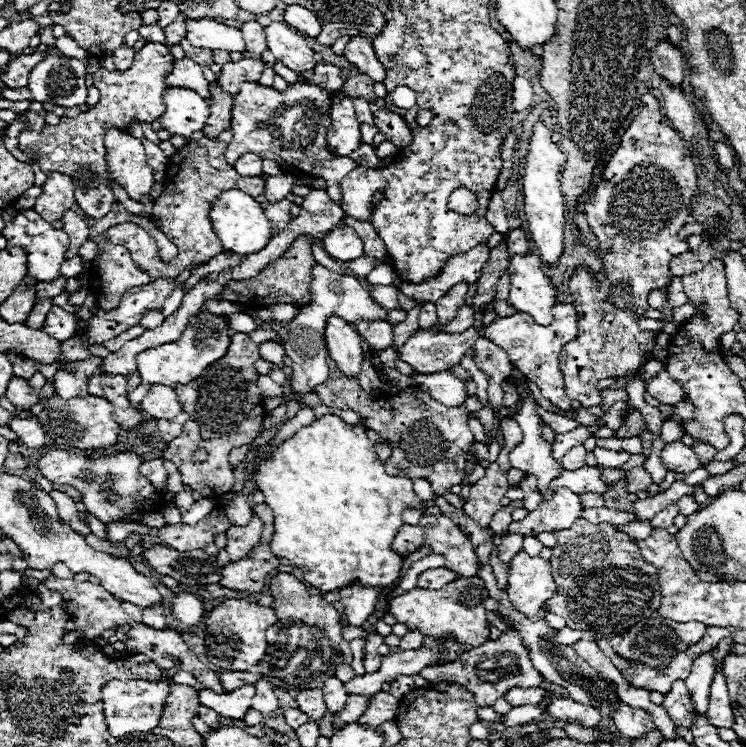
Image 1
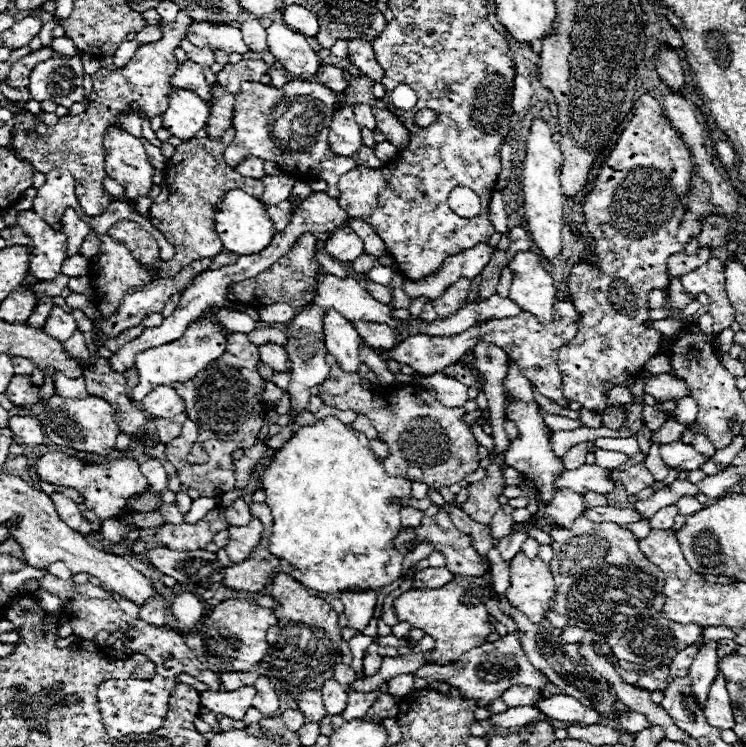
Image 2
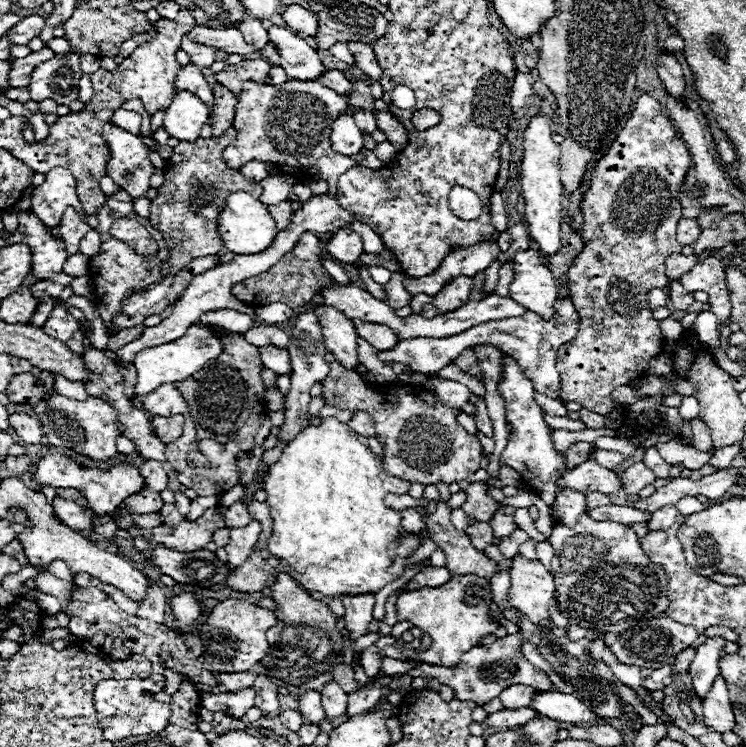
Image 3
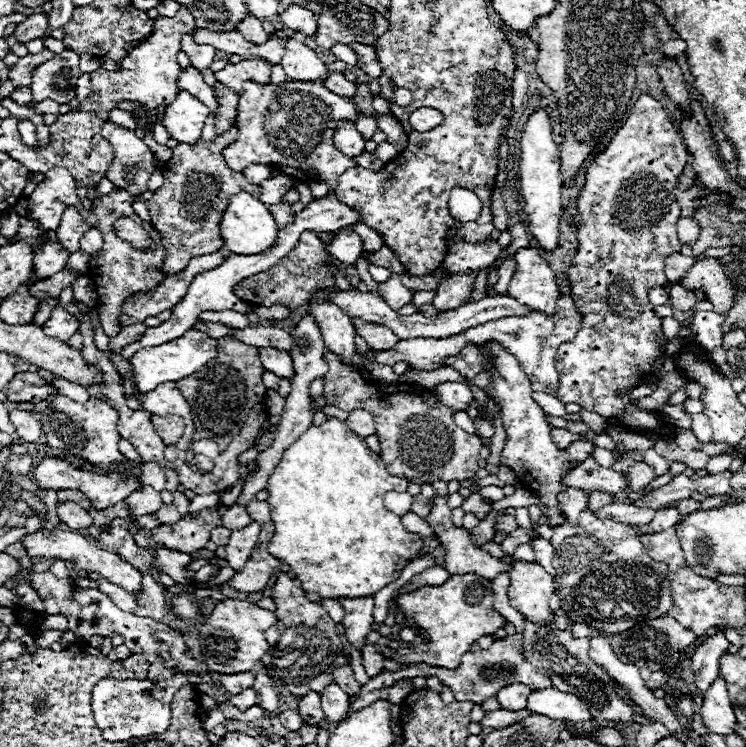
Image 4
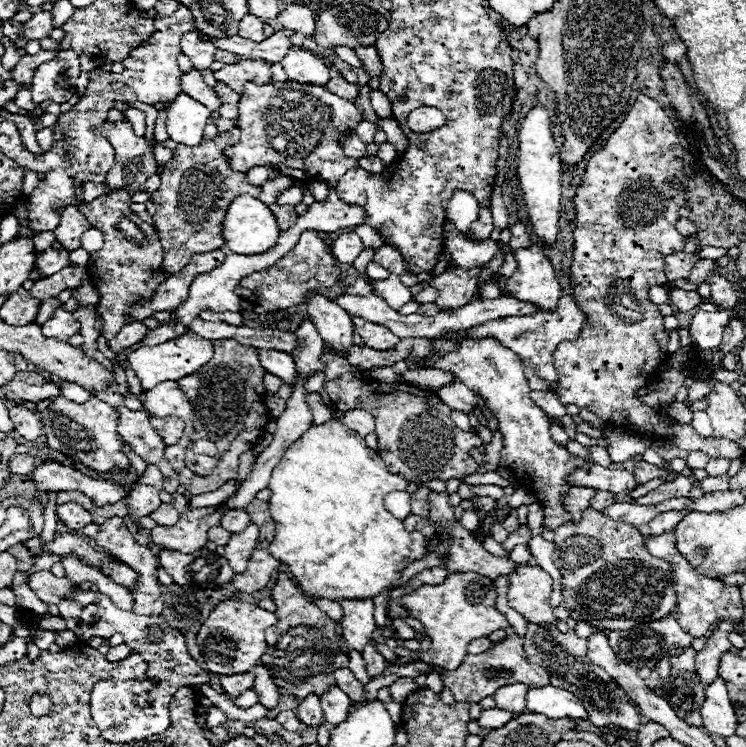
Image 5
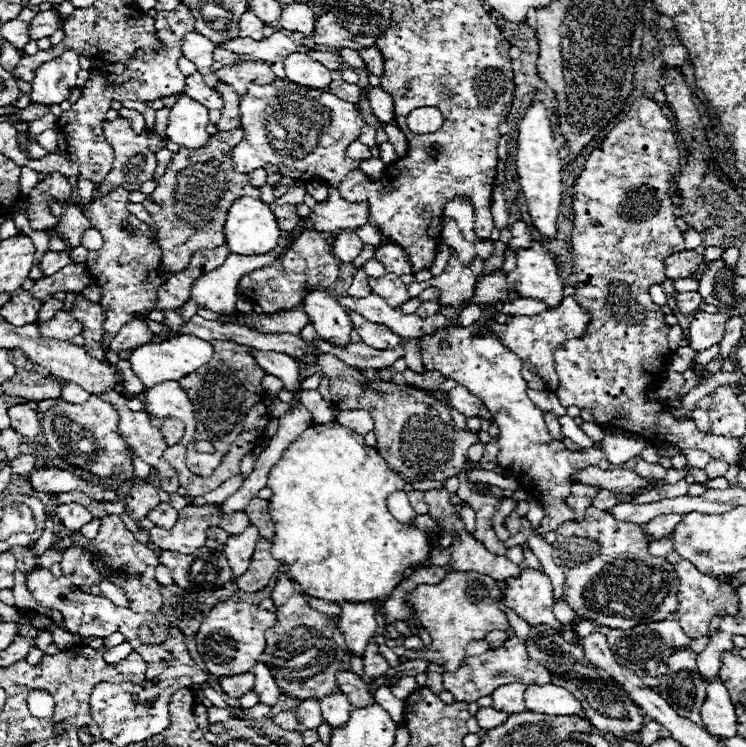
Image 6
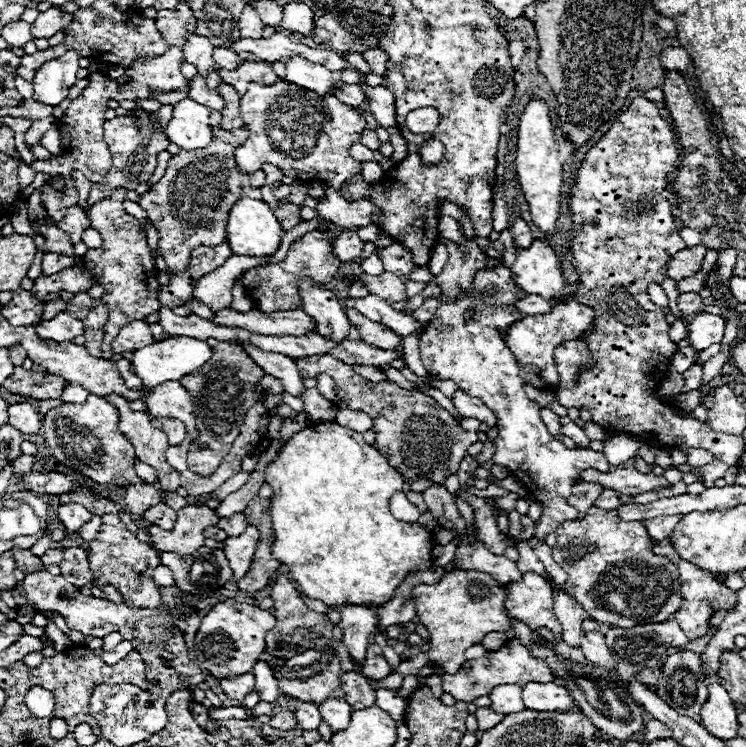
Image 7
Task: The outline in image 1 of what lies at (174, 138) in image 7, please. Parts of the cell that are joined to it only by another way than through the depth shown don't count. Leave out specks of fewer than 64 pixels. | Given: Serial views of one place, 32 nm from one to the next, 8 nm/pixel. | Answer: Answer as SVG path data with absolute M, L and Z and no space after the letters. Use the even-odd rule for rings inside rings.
M168 88L164 92L166 112L160 116L162 128L170 134L190 138L206 126L210 116L208 102L190 88Z

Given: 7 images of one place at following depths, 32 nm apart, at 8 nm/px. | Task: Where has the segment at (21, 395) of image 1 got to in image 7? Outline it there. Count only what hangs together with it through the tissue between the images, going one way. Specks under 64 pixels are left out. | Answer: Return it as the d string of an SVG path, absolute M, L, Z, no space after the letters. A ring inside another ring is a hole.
M14 368L14 376L10 376L2 388L8 394L20 394L34 400L48 400L48 398L60 398L64 386L68 382L54 374L36 374L24 368Z

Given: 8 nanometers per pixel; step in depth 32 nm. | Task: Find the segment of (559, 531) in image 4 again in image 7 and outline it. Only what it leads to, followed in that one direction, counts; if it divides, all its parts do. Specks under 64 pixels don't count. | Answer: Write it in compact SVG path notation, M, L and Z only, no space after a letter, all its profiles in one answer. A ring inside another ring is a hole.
M592 506L582 520L566 520L556 530L552 558L568 572L564 590L574 596L588 618L608 626L632 628L634 624L670 620L682 604L676 566L664 556L652 554L650 548L652 538L642 522L624 522L614 510L606 512Z

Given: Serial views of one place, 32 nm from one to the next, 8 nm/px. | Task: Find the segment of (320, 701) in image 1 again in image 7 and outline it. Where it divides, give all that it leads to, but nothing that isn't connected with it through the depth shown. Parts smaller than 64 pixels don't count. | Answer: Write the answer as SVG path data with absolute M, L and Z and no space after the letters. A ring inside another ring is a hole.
M302 702L294 714L296 714L298 726L302 730L316 730L320 726L320 722L322 722L318 704L314 704L314 702Z

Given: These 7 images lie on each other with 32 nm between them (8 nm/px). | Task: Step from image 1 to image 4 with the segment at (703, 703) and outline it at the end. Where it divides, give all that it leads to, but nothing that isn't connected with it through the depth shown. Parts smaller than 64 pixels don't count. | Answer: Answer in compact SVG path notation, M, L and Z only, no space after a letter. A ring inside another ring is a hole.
M724 634L708 636L700 648L696 648L694 658L692 658L692 672L696 678L696 688L706 694L710 684L718 678L718 660L726 652L728 640Z

